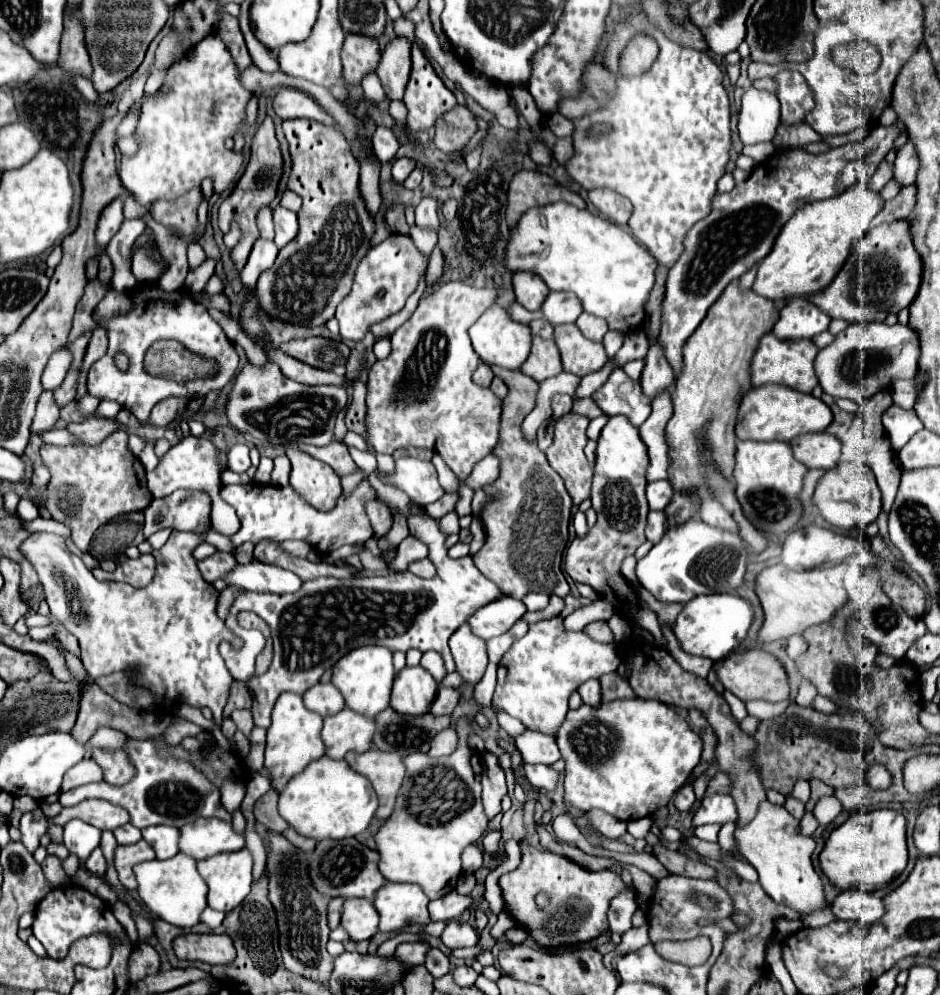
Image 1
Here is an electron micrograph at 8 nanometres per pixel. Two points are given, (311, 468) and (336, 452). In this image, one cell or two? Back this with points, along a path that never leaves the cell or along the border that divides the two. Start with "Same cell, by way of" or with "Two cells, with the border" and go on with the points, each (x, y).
Two cells, with the border (300, 446), (311, 457), (326, 463), (340, 478)

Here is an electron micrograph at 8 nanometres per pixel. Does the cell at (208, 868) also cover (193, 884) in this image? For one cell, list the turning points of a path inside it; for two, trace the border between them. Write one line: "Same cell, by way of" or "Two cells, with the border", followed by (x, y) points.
Two cells, with the border (197, 860), (197, 871), (199, 872), (199, 875), (201, 875), (201, 877), (207, 882), (208, 906)

